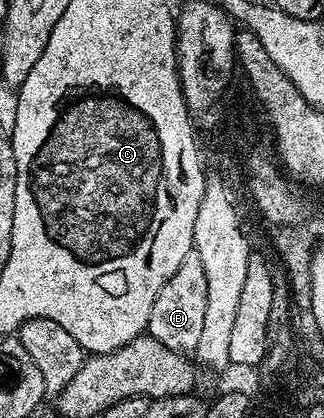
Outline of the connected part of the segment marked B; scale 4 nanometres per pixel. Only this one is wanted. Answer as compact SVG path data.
M196 252L188 254L179 264L175 276L159 288L159 296L155 296L155 304L151 304L148 337L159 340L172 350L182 352L196 351L199 336L203 332L203 315L207 309L207 275L203 272L203 260L199 260Z

